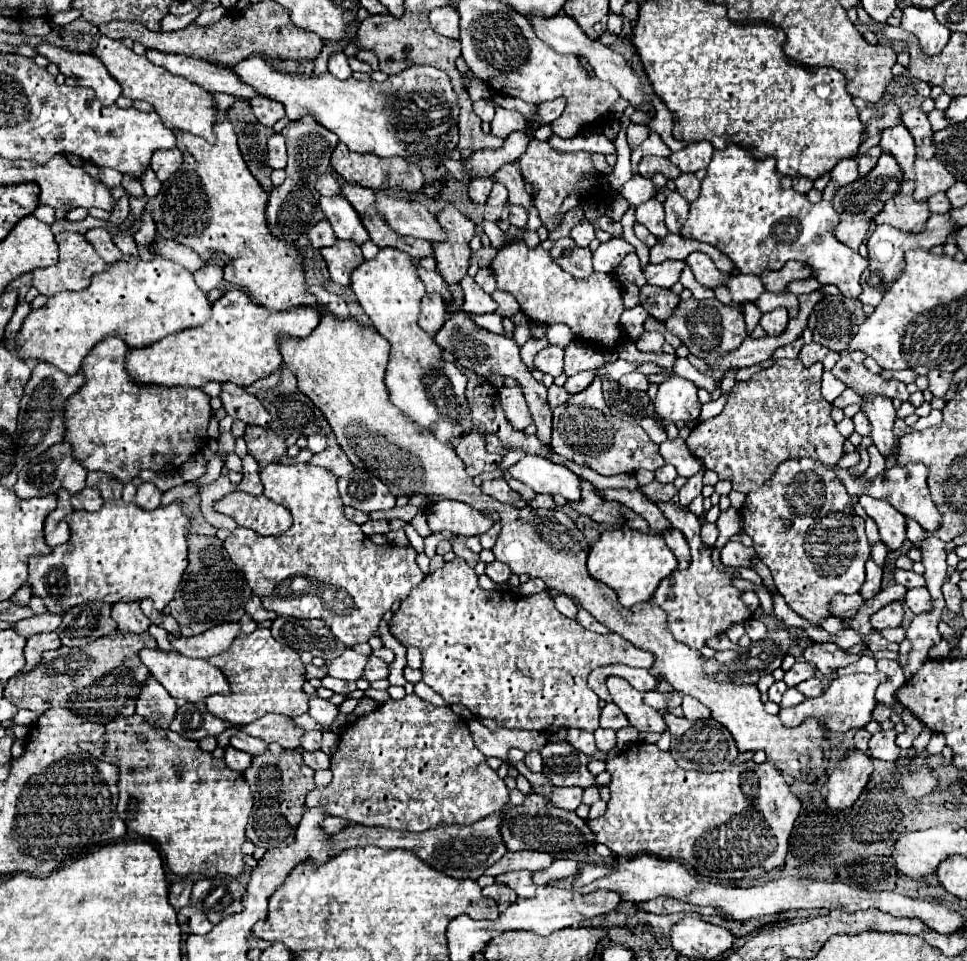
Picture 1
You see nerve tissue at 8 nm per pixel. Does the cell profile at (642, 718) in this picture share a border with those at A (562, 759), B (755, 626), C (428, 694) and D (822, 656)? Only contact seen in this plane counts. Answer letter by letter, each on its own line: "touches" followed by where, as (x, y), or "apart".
A: apart
B: apart
C: apart
D: apart

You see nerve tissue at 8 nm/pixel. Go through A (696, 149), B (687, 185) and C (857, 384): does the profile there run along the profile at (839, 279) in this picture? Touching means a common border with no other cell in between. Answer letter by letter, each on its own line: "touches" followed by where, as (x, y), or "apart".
A: touches (710, 159)
B: touches (699, 193)
C: apart

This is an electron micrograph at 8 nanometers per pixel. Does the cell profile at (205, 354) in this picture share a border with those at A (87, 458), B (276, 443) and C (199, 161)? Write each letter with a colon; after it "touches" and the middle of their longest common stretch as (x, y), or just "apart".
A: touches (153, 384)
B: apart
C: touches (269, 308)

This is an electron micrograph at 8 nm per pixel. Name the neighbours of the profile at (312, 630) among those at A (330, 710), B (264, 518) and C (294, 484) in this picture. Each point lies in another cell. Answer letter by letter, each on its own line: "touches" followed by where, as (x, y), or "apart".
A: apart
B: apart
C: touches (320, 620)

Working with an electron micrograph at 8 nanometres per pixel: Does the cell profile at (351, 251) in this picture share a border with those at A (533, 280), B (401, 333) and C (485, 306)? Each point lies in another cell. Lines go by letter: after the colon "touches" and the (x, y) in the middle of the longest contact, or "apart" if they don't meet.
A: apart
B: touches (352, 271)
C: apart

